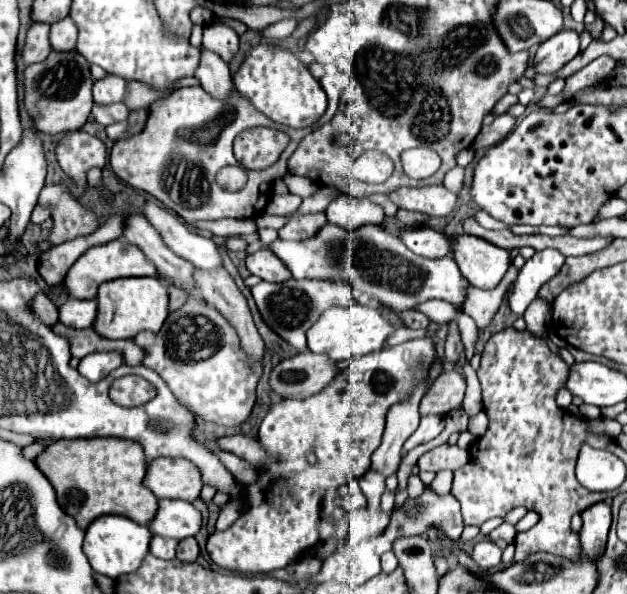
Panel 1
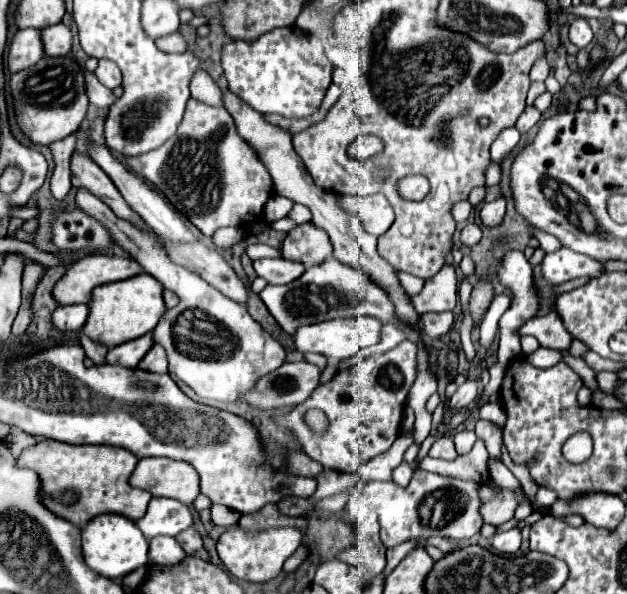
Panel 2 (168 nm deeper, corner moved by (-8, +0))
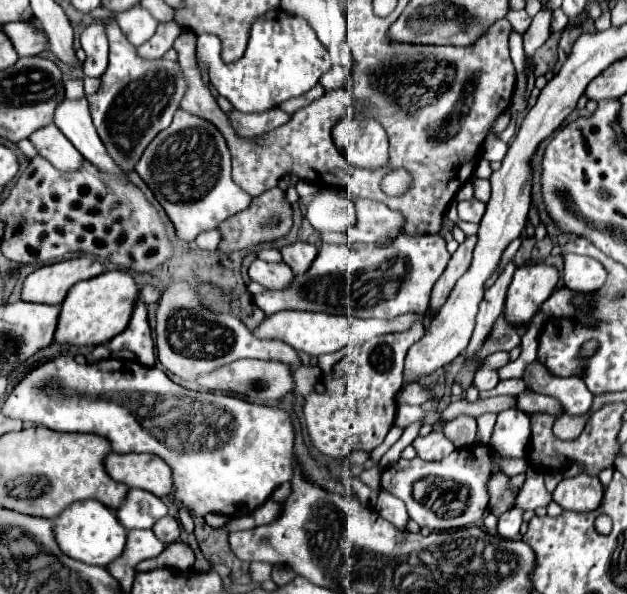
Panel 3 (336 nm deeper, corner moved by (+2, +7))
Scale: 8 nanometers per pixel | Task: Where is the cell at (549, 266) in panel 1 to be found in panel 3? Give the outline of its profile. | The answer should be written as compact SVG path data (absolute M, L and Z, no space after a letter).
M564 255L564 285L578 291L596 291L606 283L606 267L584 255Z

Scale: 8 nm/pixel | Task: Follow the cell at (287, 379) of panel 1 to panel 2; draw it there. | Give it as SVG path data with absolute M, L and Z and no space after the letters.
M286 362L280 368L262 376L252 392L240 396L242 402L262 410L298 406L318 386L320 368L308 362Z

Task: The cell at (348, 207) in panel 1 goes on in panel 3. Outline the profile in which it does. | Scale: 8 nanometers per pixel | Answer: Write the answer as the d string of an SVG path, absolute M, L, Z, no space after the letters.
M354 199L354 207L358 213L358 221L350 233L346 233L352 241L376 243L384 235L394 235L402 225L402 215L388 209L384 203L374 199Z

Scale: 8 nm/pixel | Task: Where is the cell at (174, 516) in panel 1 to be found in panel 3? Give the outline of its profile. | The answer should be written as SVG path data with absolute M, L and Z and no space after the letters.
M130 489L126 501L116 511L118 521L128 529L152 529L154 523L168 515L168 507L164 501L148 491Z

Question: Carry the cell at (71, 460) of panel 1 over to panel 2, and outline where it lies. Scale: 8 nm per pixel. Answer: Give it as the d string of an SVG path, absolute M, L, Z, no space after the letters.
M42 440L24 448L16 460L18 468L32 468L40 478L40 502L56 516L84 528L94 516L114 512L130 520L144 516L150 492L132 488L128 478L138 464L138 458L116 446L70 446L56 440Z

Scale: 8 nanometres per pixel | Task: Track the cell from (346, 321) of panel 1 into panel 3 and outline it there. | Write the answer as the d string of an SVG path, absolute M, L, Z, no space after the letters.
M282 311L264 319L262 325L254 329L254 335L262 339L284 341L296 351L304 351L312 357L318 357L322 353L334 353L346 347L350 341L350 327L348 327L348 319L342 315L326 315L326 313L310 313L310 311Z

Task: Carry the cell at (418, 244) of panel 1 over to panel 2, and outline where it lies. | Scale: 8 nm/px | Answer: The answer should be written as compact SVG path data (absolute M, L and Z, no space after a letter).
M470 222L470 224L464 226L464 230L460 234L460 248L474 246L474 244L480 242L480 238L482 238L482 226L476 224L476 222Z

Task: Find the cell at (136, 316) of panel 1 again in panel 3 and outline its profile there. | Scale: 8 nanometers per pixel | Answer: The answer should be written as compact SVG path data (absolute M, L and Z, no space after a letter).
M116 269L116 271L106 271L94 279L86 279L74 285L66 295L54 339L58 343L86 345L86 347L108 343L112 337L116 337L128 327L132 311L138 301L140 301L140 285L126 271Z

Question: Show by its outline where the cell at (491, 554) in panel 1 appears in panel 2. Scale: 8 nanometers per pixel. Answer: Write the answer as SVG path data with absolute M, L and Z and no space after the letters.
M512 528L508 532L500 532L492 538L492 552L514 554L514 552L518 552L520 544L522 544L522 532L518 528Z

